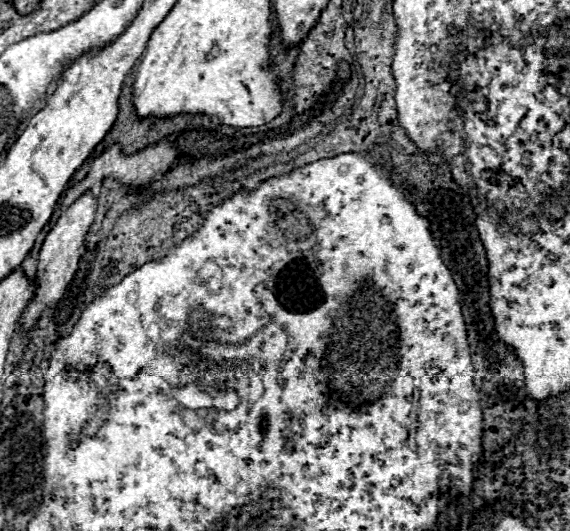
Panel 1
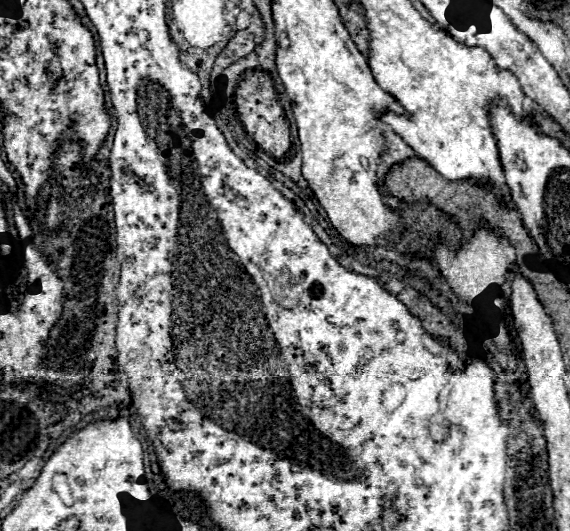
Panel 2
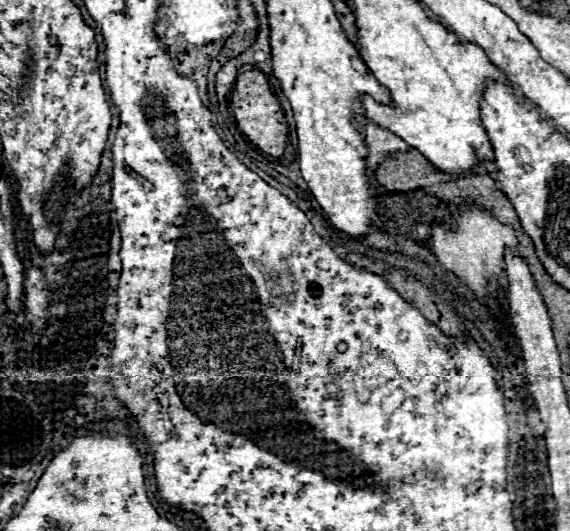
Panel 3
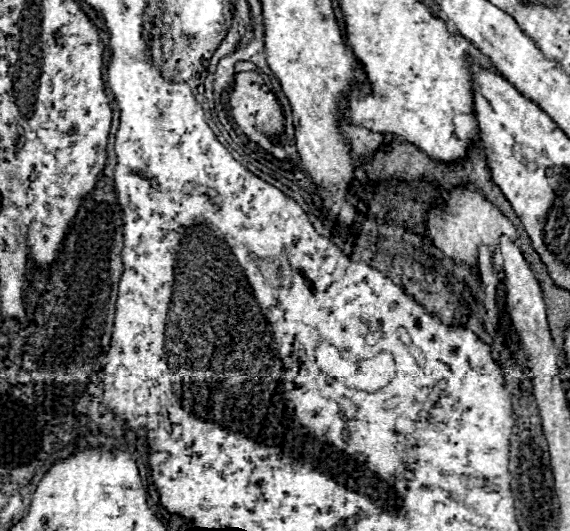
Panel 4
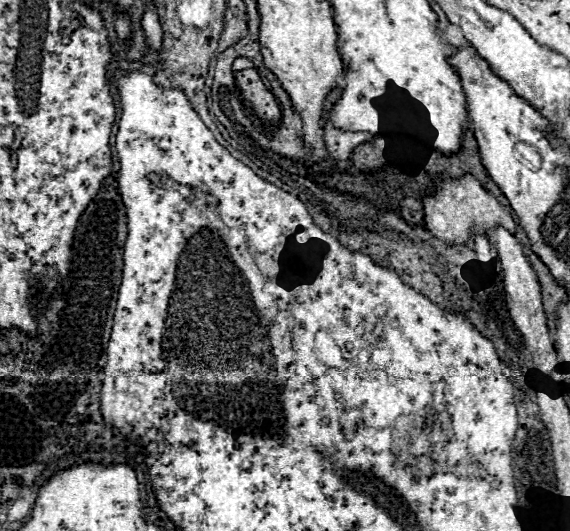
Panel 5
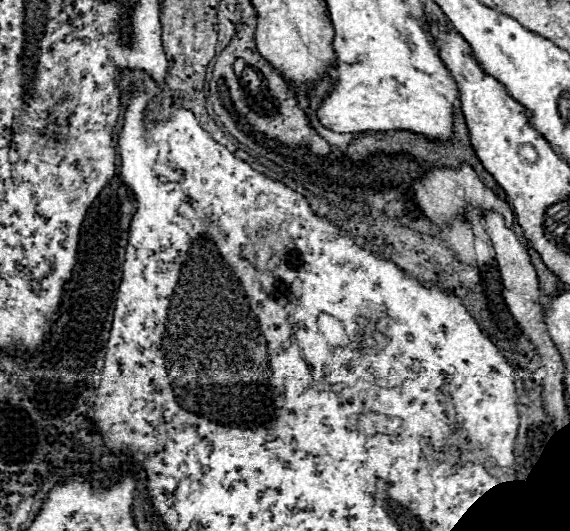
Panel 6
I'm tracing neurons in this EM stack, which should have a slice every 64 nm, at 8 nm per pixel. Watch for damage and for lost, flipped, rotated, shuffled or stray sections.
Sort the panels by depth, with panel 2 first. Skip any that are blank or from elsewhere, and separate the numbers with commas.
2, 3, 4, 5, 6, 1

